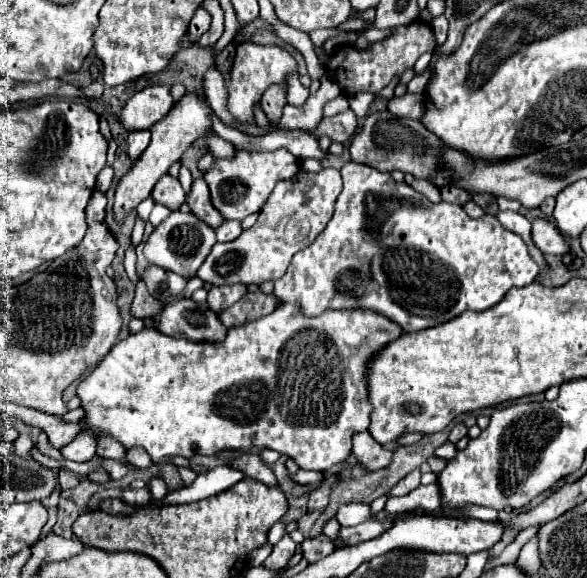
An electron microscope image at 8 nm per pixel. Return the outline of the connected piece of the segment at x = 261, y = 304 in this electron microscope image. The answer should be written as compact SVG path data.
M260 290L256 292L250 292L246 296L242 296L236 304L232 304L230 308L218 312L218 318L222 320L222 324L226 328L230 326L238 326L242 322L248 322L248 320L256 320L264 314L270 314L276 304L278 304L278 296L276 294L264 294Z

